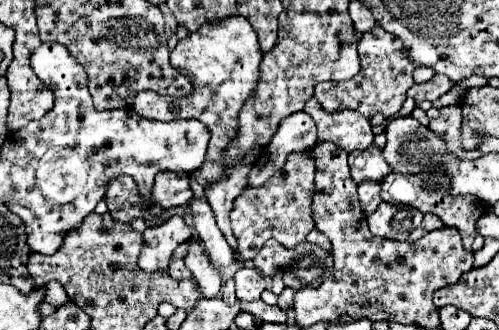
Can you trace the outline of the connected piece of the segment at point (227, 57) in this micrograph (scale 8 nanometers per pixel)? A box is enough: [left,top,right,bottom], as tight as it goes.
[133,16,261,198]

